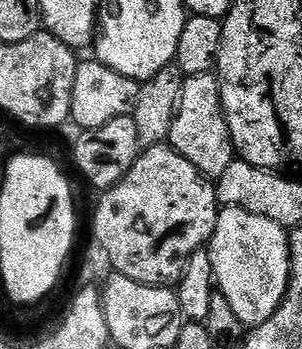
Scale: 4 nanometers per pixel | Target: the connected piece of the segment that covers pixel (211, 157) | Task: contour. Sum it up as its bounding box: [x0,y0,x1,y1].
[168,72,235,179]

